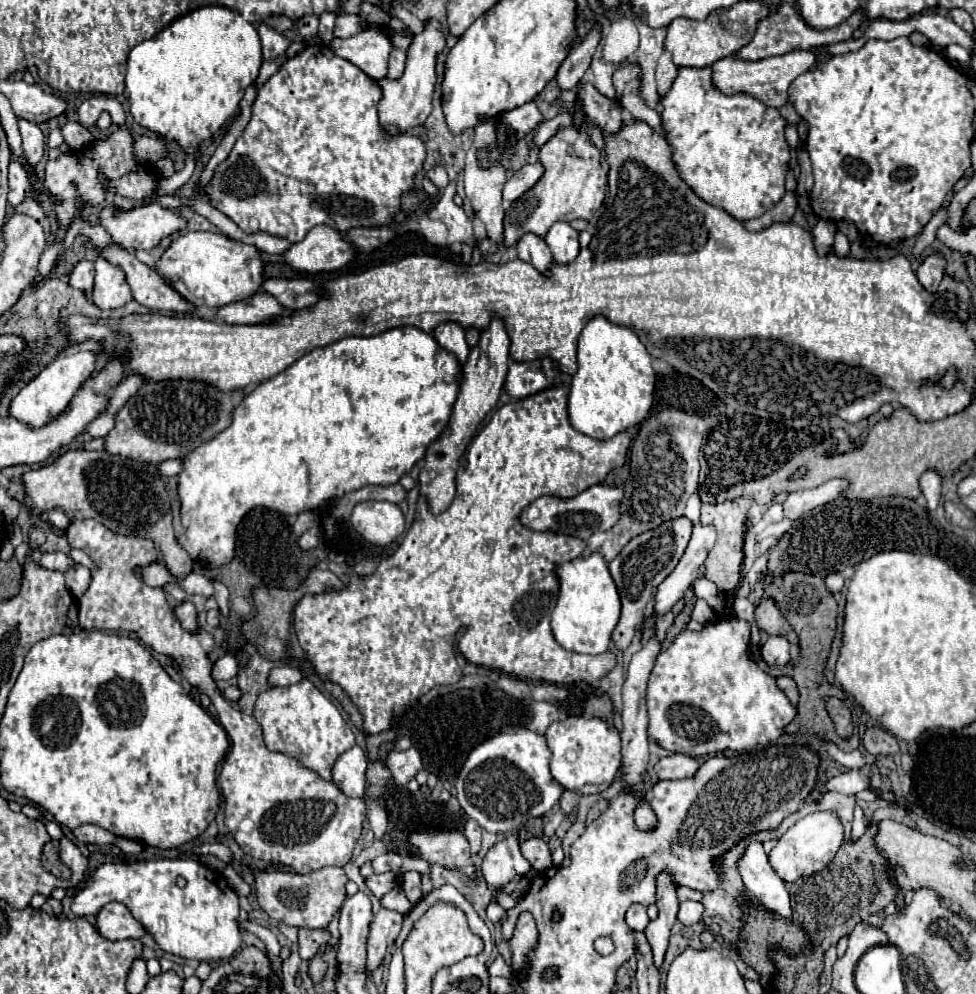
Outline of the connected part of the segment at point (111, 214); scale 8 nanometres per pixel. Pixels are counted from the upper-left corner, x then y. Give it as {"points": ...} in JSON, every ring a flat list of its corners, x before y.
{"points":[[159,204,141,206,141,208,135,208,135,210,129,210,129,212,103,208,101,210,101,218,103,218,103,228,125,250,151,250,163,238,167,238,167,236,171,236,175,232,181,232,187,226,187,218,183,214,179,214,175,210,169,210,169,208,163,208]]}

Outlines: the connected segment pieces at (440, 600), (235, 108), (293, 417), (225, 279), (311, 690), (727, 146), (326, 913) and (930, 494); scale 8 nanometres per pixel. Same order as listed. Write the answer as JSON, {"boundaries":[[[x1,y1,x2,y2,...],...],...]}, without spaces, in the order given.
{"boundaries":[[[559,384,499,408,469,444,455,478,455,498,445,512,433,514,427,498,419,496,415,522,405,532,395,554,385,558,371,576,347,576,349,580,343,590,305,594,295,604,295,634,303,652,323,682,335,682,349,694,363,716,365,734,391,730,407,714,411,704,433,686,455,684,461,678,453,654,455,638,459,651,471,664,493,670,493,658,497,658,497,670,523,680,549,684,585,680,593,684,615,666,615,654,611,650,597,656,563,650,549,626,559,596,555,568,579,558,587,542,557,532,535,532,519,520,521,512,541,496,573,498,601,484,629,456,631,436,627,432,607,442,577,432,567,420,567,396,569,386]],[[201,6,191,10,177,20,173,20,167,28,163,28,157,36,137,44,127,60,127,78,125,86,129,92,129,104,133,118,151,132,161,134,167,142,177,142,187,150,187,164,183,172,177,172,171,178,159,182,159,194,173,194,181,188,195,170,193,150,207,138,211,138,231,116,239,112,239,102,249,84,255,82,259,68,263,64,261,42,257,30,251,22,247,22,239,12,225,6]],[[415,326,393,328,393,330,387,330,383,334,369,336,369,338,343,338,343,340,333,342,329,346,315,348,313,352,309,352,307,356,297,360,293,366,283,370,281,374,277,374,271,380,267,380,267,382,259,384,257,388,253,388,243,398,243,402,237,406,237,410,233,412,231,426,225,428,223,432,219,432,211,442,201,444,187,458,183,458,185,468,179,474,179,498,181,498,181,522,185,526,185,536,181,538,181,546,187,550,187,554,193,560,205,560,205,562,221,566,221,564,227,564,233,558,237,524,253,508,263,506,263,508,269,508,269,510,277,510,277,512,281,512,285,516,291,516,291,514,303,512,305,508,307,510,317,510,327,500,341,498,343,494,359,490,359,488,363,488,367,484,391,486,391,484,399,482,399,478,403,474,411,472,415,462,425,458,427,446,431,442,435,442,435,438,439,438,439,434,449,426,449,416,451,416,451,410,453,410,453,406,457,402,461,380,463,380,463,366,455,358,455,354,447,352,445,348,441,348,435,342,433,334,423,332,423,330,415,328]],[[187,232,167,248,157,262,157,272,191,304,219,308,251,298,255,290,263,288,265,260,253,244,243,244,213,232]],[[307,678,293,686,275,686,261,692,253,716,263,728,265,744,269,750,299,758,307,768,315,770,325,780,329,780,331,766,337,756,355,744,353,730,343,720,341,712]],[[679,68,669,92,661,96,661,124,665,138,673,150,673,162,679,176,705,202,725,210,739,222,755,220,771,210,785,194,785,174,791,160,791,150,785,140,785,118,779,108,771,108,751,94,723,94,711,80,711,68]],[[321,868,319,872,311,872,307,876,293,872,265,872,251,870,255,878,255,892,259,898,259,906,273,918,287,926,297,928,327,928,333,914,345,902,345,884,347,874,343,868]],[[928,470,920,478,920,487,924,497,927,498,927,510,933,512,941,498,943,478,935,471]]]}

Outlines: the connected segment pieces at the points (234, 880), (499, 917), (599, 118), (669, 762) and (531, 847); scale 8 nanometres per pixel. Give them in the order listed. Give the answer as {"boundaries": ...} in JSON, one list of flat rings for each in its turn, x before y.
{"boundaries":[[[227,866,225,872,223,872,225,880,229,882,229,886,239,894,239,896,249,896,251,894,251,886,233,870,233,866]],[[491,898,489,906,487,906,487,918,489,918,493,924,503,922,503,920,507,918,507,910,505,910,505,908,495,900,495,898]],[[583,82,579,86,579,100,589,120,603,132,617,132,621,128,621,104,617,100,601,96,591,84]],[[671,754,667,758,661,758,655,764,655,772,661,780,691,778,697,770,699,770,699,762,695,758,685,756,685,754]],[[531,838,521,844,521,854,531,862,535,870,551,868,551,852,541,838]]]}

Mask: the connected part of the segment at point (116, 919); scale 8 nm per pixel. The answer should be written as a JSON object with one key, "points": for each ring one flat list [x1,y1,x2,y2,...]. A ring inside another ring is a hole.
{"points":[[109,902,97,914,97,930,103,938,127,940,127,938,141,938,145,934,143,926,129,914,129,910,119,902]]}

